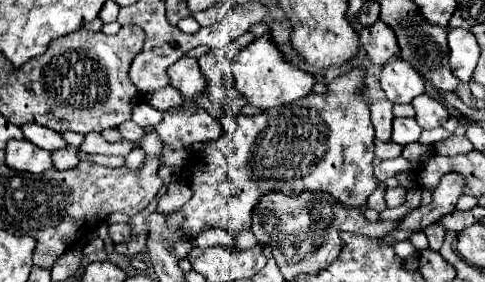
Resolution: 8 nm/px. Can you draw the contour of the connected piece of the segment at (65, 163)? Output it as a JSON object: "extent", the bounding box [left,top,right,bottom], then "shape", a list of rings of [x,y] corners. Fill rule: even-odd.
{"extent":[52,147,80,171],"shape":[[[68,147],[68,151],[54,151],[52,153],[52,163],[54,163],[54,169],[58,169],[58,171],[72,169],[78,161],[80,159],[78,159],[78,149],[76,147]]]}

